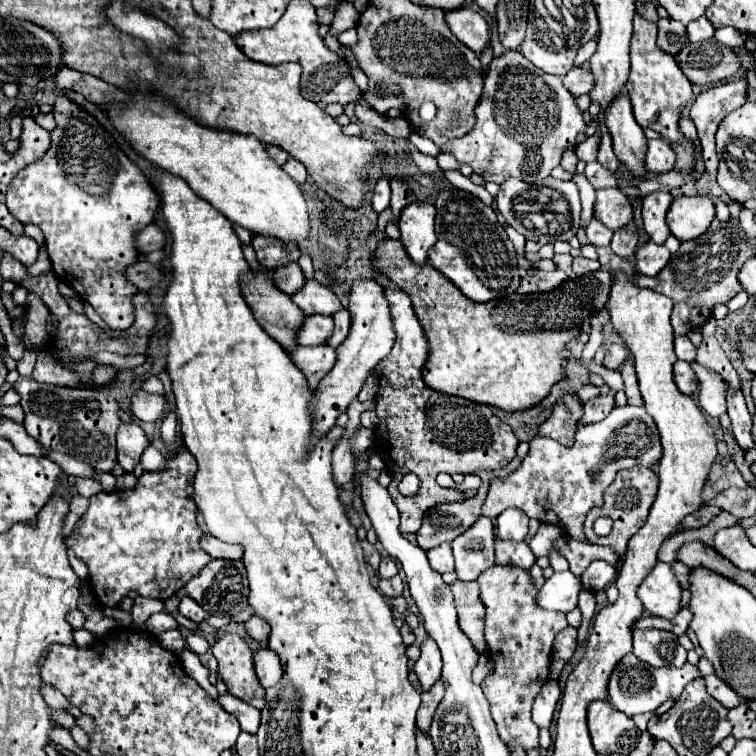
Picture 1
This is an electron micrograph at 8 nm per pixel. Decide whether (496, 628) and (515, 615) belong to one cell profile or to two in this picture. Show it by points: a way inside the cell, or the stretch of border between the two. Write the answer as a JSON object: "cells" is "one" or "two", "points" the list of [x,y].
{"cells":"one","points":[[503,619]]}

